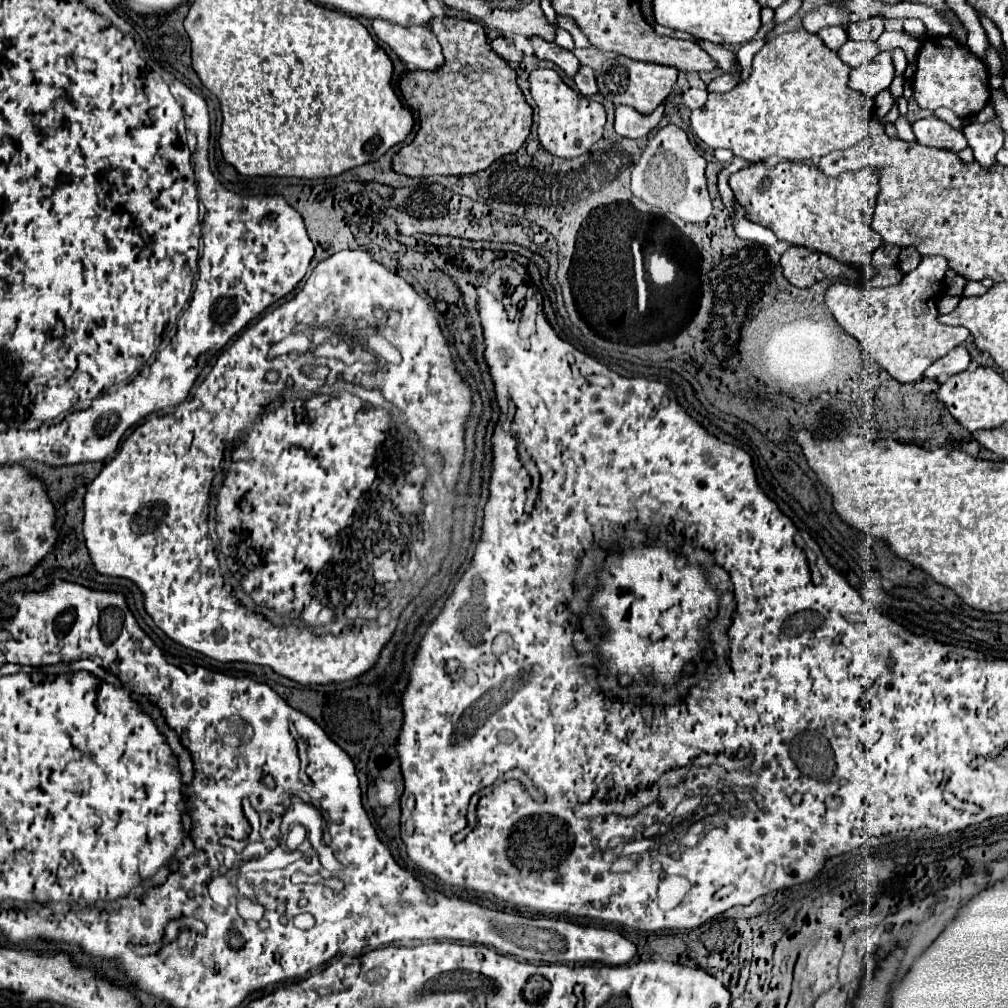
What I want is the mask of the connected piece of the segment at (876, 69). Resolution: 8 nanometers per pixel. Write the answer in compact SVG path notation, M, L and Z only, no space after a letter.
M879 52L873 60L861 64L859 68L853 68L851 78L849 78L849 86L863 92L869 100L869 106L871 106L877 92L889 88L893 76L895 76L895 68L893 68L891 54Z

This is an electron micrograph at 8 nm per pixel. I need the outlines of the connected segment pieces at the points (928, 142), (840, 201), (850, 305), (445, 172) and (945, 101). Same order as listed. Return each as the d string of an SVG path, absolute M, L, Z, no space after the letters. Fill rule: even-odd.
M935 116L921 118L921 120L913 122L911 128L913 128L917 142L923 144L923 146L947 148L947 150L953 150L953 152L959 152L967 146L967 140L965 140L961 130L951 128L949 124L945 124L943 120L935 118Z
M755 162L729 176L735 200L747 210L749 220L769 228L779 240L795 246L825 252L839 262L867 266L873 250L883 242L873 230L873 204L877 200L877 172L863 168L861 172L845 172L841 178L825 178L813 164L801 162Z
M923 256L919 266L903 276L895 286L861 288L849 282L833 282L825 292L825 304L841 324L855 336L867 354L877 360L895 380L913 382L941 356L965 342L971 334L963 326L941 324L937 302L941 298L941 280L949 268L943 256Z
M433 18L431 24L433 34L441 42L445 66L433 72L409 72L401 78L401 92L405 102L419 112L419 132L415 140L399 150L393 158L393 168L405 176L465 176L485 170L493 160L503 154L517 152L521 144L527 140L531 130L531 106L525 102L523 92L517 86L517 72L515 68L503 60L493 48L485 42L485 32L479 22L473 20L459 20L459 18Z
M927 38L917 56L917 70L913 76L913 100L923 110L949 108L959 118L971 118L989 102L987 66L953 38L947 38L945 46L935 44Z

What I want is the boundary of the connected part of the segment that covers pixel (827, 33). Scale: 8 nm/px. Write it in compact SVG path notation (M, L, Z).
M827 26L819 32L819 36L827 44L827 48L833 48L833 50L839 50L849 40L843 26Z

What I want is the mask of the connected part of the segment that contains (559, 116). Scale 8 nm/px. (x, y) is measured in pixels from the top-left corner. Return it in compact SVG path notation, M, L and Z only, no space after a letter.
M533 70L529 74L529 84L531 96L539 108L539 142L547 152L559 158L575 158L589 150L603 136L607 120L603 104L589 100L581 92L569 88L555 70Z

